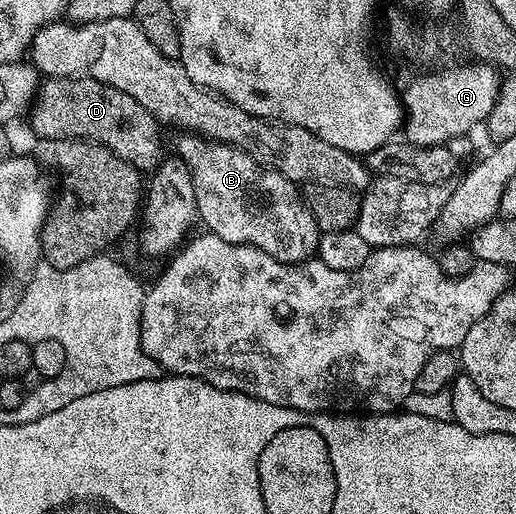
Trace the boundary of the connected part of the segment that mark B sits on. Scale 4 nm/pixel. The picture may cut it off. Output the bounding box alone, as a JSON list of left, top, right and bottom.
[176,132,321,264]

